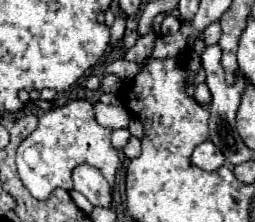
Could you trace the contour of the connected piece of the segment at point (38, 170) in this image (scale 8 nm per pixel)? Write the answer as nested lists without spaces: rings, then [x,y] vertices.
[[[74,100],[66,106],[44,112],[38,128],[18,146],[16,166],[22,184],[34,198],[46,200],[54,188],[72,190],[72,168],[76,164],[92,164],[102,172],[113,191],[120,152],[110,142],[112,132],[112,128],[104,128],[96,122],[94,108],[88,100]]]

